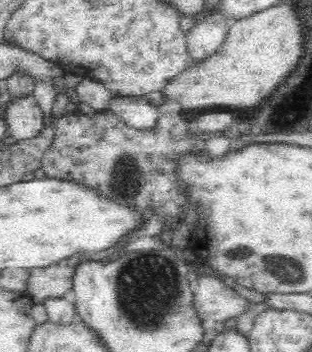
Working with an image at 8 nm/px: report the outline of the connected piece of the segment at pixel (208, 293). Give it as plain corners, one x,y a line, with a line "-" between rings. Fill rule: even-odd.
214,272
207,275
199,273
194,288
195,307
202,321
209,319
223,323
229,319
237,319
251,307
249,299
241,296
231,286
225,285

